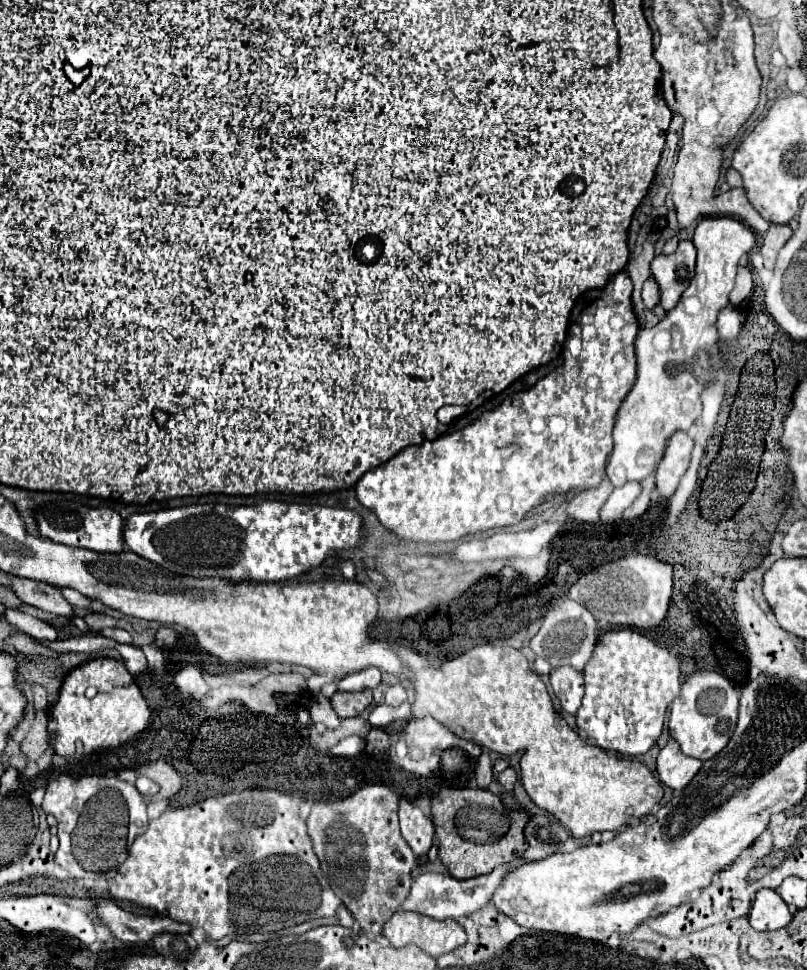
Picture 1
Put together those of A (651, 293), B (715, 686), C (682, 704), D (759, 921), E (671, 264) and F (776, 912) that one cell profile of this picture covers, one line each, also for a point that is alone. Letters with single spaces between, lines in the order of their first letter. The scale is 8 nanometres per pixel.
A
B C
D F
E

